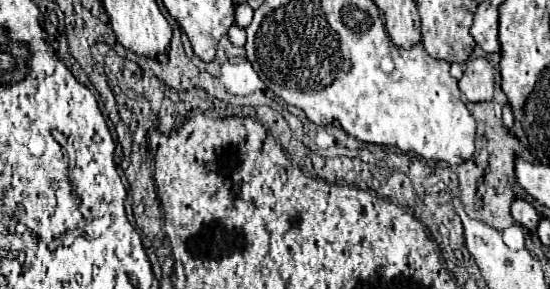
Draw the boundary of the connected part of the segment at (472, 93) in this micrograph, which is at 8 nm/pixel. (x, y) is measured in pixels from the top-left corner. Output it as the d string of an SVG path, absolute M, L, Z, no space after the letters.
M469 59L465 63L463 77L459 79L459 89L467 97L467 101L491 101L493 99L493 67L487 59Z

